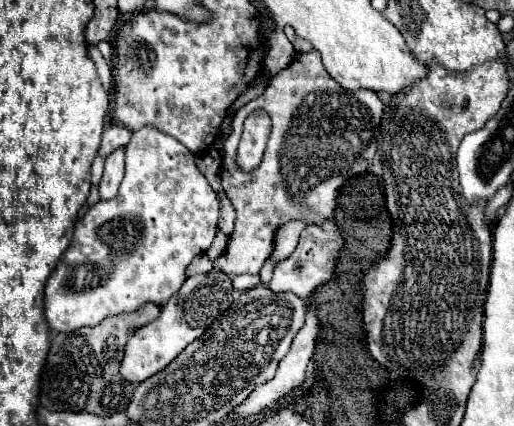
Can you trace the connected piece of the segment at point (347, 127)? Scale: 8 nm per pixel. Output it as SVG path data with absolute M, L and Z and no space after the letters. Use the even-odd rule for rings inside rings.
M315 49L309 53L297 53L285 69L269 79L265 91L233 117L233 129L225 141L225 153L221 159L221 185L237 211L237 221L225 253L217 259L217 267L231 277L259 273L273 253L275 231L283 223L305 219L307 223L321 225L331 217L341 185L349 177L365 173L375 157L377 141L375 125L371 123L381 123L381 117L383 101L377 93L369 89L343 89L329 77L321 63L321 55ZM259 109L265 109L273 121L271 137L261 165L253 171L241 171L237 165L237 149L244 121ZM359 115L367 115L367 133L359 129L363 127ZM291 133L311 133L311 137L299 139Z

